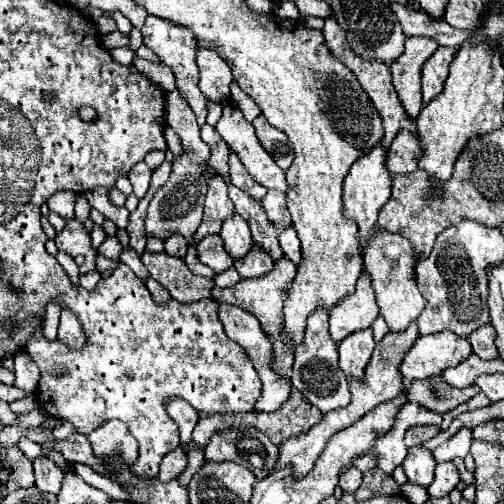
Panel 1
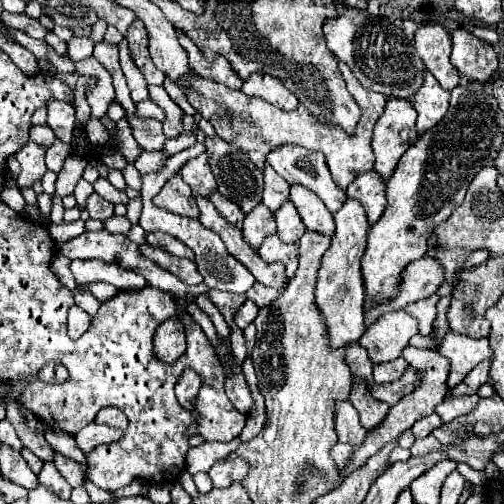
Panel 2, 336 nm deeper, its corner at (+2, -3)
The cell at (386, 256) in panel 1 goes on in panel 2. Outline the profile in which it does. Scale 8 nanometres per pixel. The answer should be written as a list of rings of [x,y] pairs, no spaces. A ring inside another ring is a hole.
[[[388,311],[374,321],[360,337],[360,345],[368,351],[374,365],[394,361],[402,355],[410,337],[418,333],[418,321],[406,311]]]

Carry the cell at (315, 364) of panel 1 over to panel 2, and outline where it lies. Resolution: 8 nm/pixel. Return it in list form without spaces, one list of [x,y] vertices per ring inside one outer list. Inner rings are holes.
[[[342,401],[336,407],[336,433],[340,443],[350,443],[354,447],[364,443],[366,429],[358,421],[358,411],[350,401]]]

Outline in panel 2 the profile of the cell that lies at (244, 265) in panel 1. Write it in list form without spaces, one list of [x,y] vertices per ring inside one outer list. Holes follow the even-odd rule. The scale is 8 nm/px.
[[[258,203],[254,207],[254,211],[250,211],[250,215],[246,215],[244,219],[244,227],[242,227],[242,233],[244,233],[244,239],[254,247],[258,249],[264,241],[266,235],[272,235],[276,233],[276,221],[274,221],[274,213]]]

